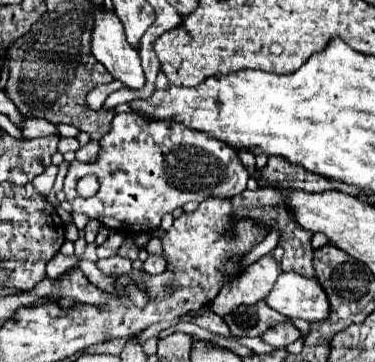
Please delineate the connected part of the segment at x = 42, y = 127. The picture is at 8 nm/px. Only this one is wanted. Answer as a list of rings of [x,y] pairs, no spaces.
[[[23,117],[23,121],[21,121],[21,133],[23,133],[23,137],[31,139],[31,137],[43,137],[43,135],[57,133],[57,129],[55,129],[53,123],[45,121],[45,119]]]

